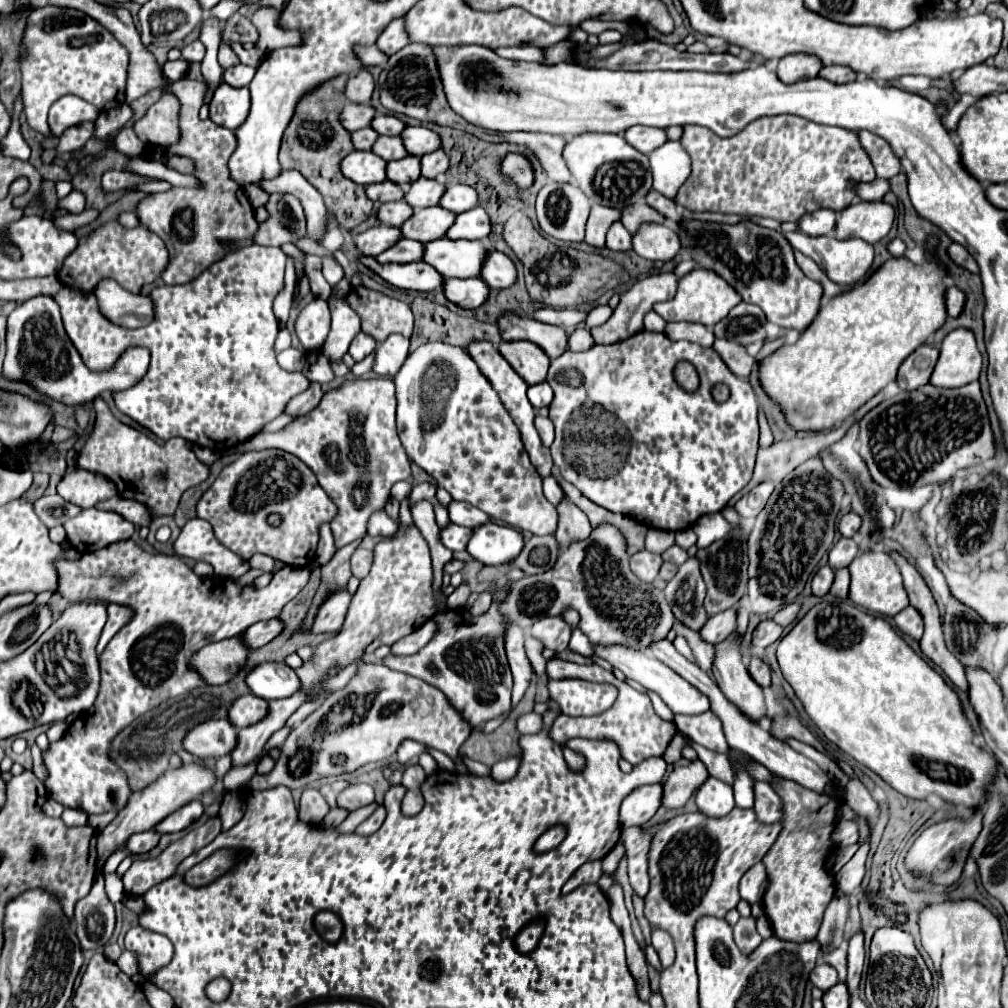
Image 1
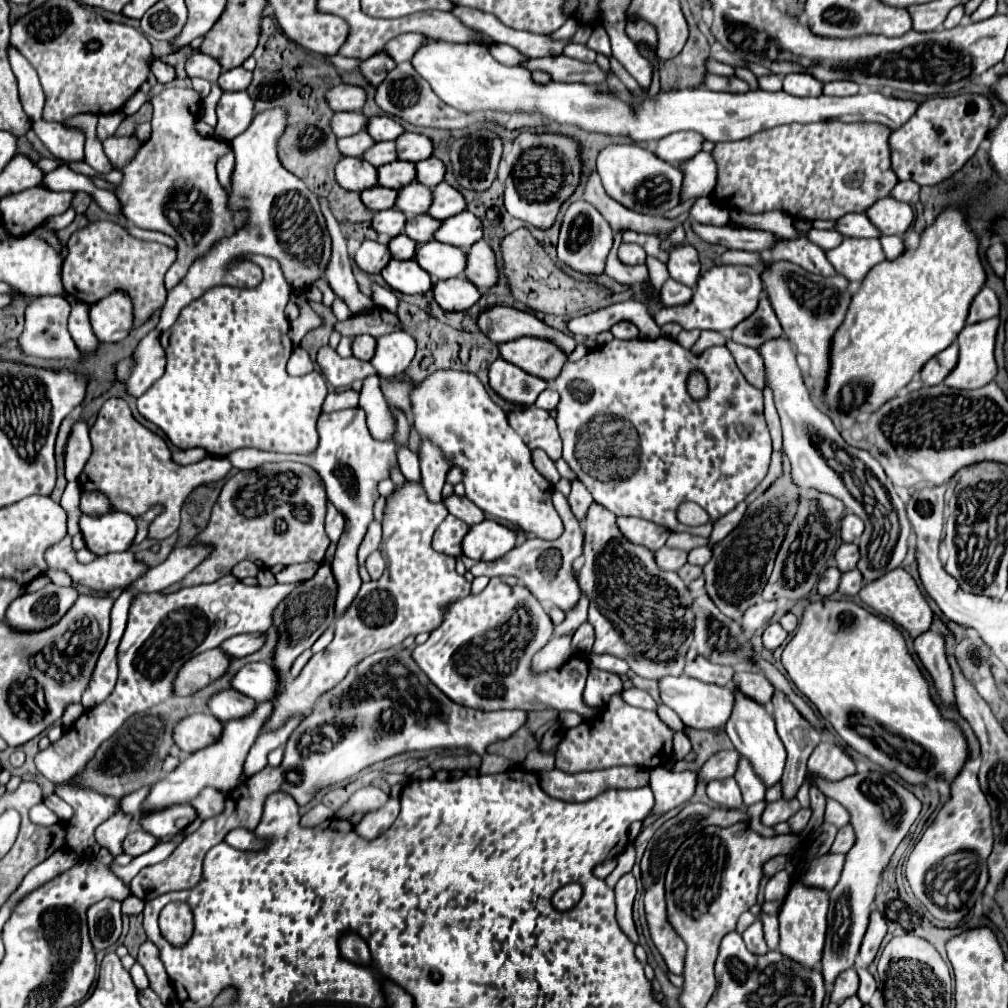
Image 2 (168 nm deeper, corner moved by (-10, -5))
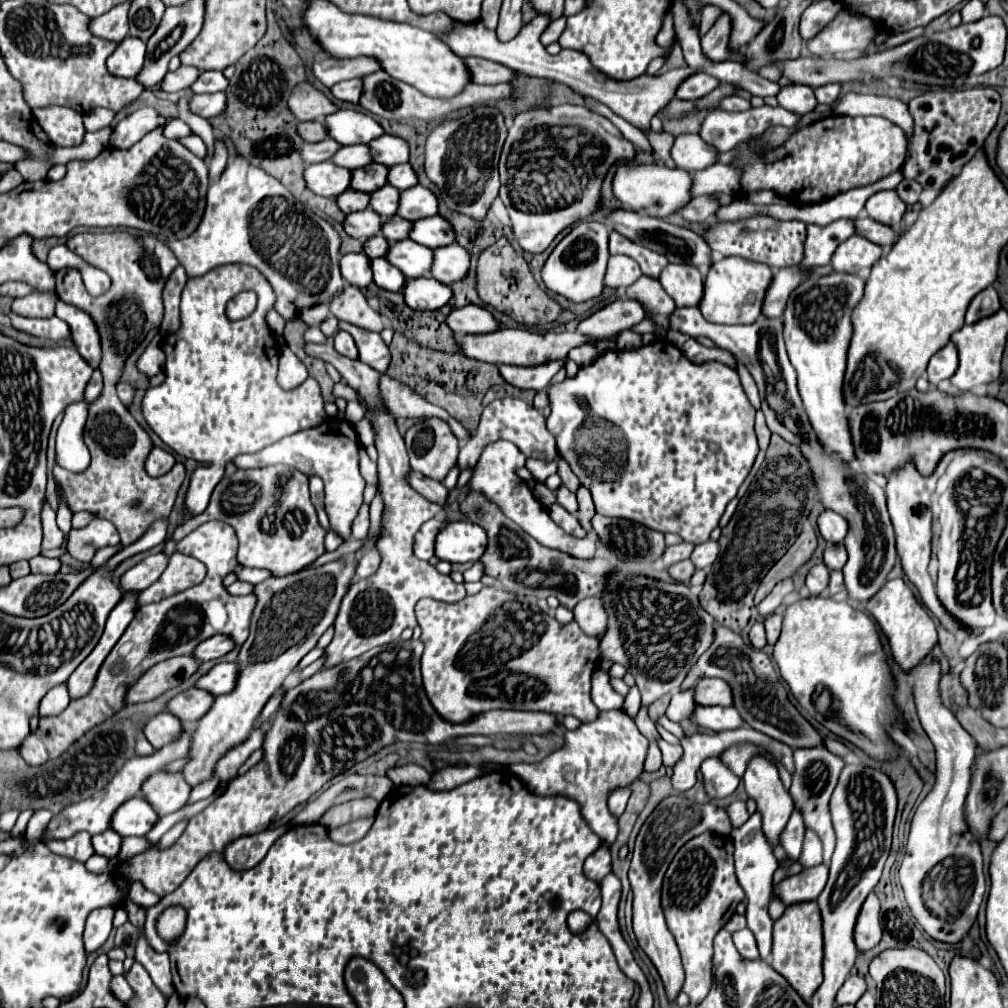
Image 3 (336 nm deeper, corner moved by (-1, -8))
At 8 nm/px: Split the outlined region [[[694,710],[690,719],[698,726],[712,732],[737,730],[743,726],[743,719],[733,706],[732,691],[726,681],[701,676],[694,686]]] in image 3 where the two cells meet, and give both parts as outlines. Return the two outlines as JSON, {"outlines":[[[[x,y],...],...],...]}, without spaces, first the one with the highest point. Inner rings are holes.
{"outlines":[[[[701,676],[694,686],[693,700],[697,706],[733,706],[732,691],[726,681]]],[[[694,706],[690,719],[698,726],[706,727],[712,732],[737,730],[743,726],[743,719],[732,706]]]]}

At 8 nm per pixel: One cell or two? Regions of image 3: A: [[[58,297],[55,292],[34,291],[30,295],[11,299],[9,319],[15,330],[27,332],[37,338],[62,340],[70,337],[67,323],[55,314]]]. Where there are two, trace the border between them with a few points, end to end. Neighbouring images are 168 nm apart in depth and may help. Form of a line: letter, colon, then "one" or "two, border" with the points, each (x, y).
A: two, border (11, 310), (22, 316), (53, 316)

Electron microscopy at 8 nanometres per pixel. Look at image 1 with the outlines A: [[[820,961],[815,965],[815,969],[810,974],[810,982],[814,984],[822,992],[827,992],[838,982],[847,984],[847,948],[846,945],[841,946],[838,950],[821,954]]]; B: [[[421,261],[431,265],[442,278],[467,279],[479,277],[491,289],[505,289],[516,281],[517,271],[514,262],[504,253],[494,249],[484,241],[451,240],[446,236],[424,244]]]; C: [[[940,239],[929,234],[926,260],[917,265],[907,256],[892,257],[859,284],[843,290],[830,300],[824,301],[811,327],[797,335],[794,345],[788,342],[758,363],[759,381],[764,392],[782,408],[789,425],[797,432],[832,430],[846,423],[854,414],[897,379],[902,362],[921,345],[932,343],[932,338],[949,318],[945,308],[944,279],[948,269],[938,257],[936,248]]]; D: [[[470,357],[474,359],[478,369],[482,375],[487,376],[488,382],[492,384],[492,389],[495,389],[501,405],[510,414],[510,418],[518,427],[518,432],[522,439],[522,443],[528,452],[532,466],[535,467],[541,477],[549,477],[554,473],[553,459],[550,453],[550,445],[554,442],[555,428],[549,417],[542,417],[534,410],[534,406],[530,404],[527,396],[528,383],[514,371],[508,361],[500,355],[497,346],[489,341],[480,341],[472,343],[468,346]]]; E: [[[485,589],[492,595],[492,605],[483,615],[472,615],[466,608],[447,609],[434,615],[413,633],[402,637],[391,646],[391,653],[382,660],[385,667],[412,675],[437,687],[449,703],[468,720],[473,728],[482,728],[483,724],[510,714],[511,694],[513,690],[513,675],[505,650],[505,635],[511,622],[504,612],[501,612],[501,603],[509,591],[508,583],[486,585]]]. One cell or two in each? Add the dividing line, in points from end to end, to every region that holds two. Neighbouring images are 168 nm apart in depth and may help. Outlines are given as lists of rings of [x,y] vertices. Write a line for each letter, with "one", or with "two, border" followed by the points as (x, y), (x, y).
A: two, border (820, 960), (831, 965), (836, 971), (839, 981)
B: two, border (486, 243), (486, 256), (479, 270), (479, 276)
C: one
D: two, border (536, 411), (534, 413), (534, 427), (539, 439), (548, 448)
E: two, border (433, 619), (436, 626), (435, 633), (418, 650), (411, 654), (391, 653)

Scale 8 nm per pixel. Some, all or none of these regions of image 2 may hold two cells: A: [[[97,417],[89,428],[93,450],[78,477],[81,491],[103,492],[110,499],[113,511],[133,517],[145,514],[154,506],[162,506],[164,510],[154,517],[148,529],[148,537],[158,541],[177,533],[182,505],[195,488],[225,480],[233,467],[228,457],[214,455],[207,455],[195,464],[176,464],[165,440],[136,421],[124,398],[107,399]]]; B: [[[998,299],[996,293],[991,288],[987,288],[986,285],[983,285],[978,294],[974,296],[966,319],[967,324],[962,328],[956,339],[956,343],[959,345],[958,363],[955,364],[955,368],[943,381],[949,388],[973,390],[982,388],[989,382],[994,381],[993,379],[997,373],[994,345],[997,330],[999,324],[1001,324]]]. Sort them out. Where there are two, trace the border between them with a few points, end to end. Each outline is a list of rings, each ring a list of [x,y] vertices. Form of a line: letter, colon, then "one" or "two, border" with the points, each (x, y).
A: one
B: two, border (998, 317), (994, 316), (975, 323), (967, 323)

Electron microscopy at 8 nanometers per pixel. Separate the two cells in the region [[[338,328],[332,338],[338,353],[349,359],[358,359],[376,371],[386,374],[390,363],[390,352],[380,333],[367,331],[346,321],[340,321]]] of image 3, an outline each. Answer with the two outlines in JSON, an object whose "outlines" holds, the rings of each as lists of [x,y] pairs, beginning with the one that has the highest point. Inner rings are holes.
{"outlines":[[[[346,321],[338,323],[339,330],[349,333],[358,349],[358,360],[370,365],[376,371],[386,374],[390,363],[389,346],[383,342],[380,333],[351,325]]],[[[337,330],[332,338],[332,342],[335,350],[341,355],[345,355],[345,357],[349,357],[349,359],[358,359],[358,349],[355,341],[345,330]]]]}

